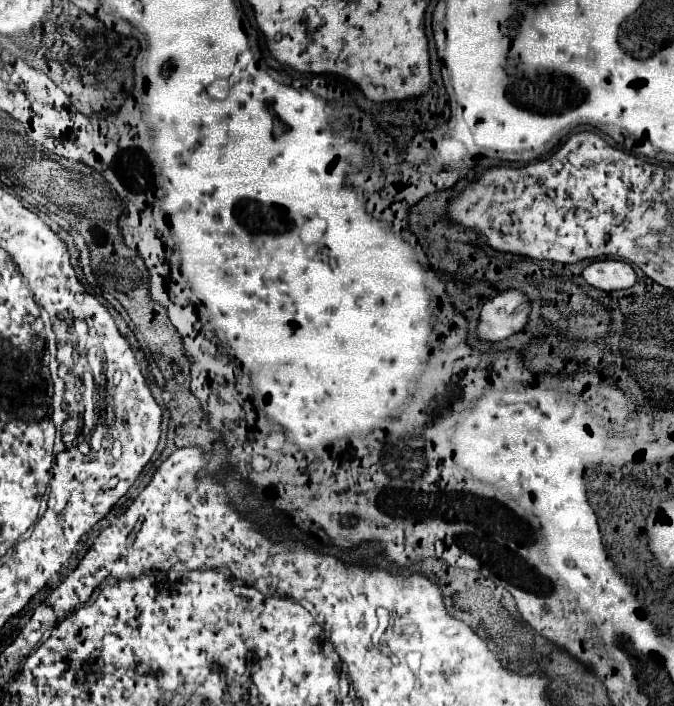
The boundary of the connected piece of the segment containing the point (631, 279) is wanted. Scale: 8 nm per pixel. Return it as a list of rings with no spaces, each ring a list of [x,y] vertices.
[[[600,259],[590,263],[582,277],[588,285],[602,289],[602,291],[618,291],[628,289],[636,283],[636,273],[630,263],[620,259]]]

